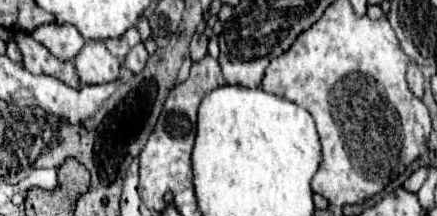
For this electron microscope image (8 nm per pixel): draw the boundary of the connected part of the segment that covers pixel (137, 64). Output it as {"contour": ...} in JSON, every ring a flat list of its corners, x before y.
{"contour":[[138,43,136,47,132,47,130,53,126,55,126,61,124,61,124,65,132,73,140,73,146,67,146,63,148,63,148,53,146,53,146,49,144,49,142,43]]}

